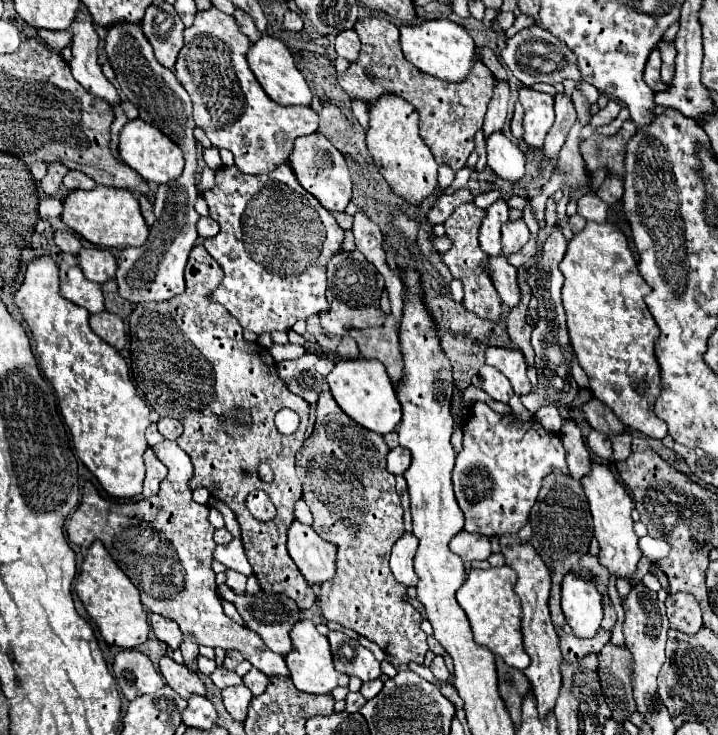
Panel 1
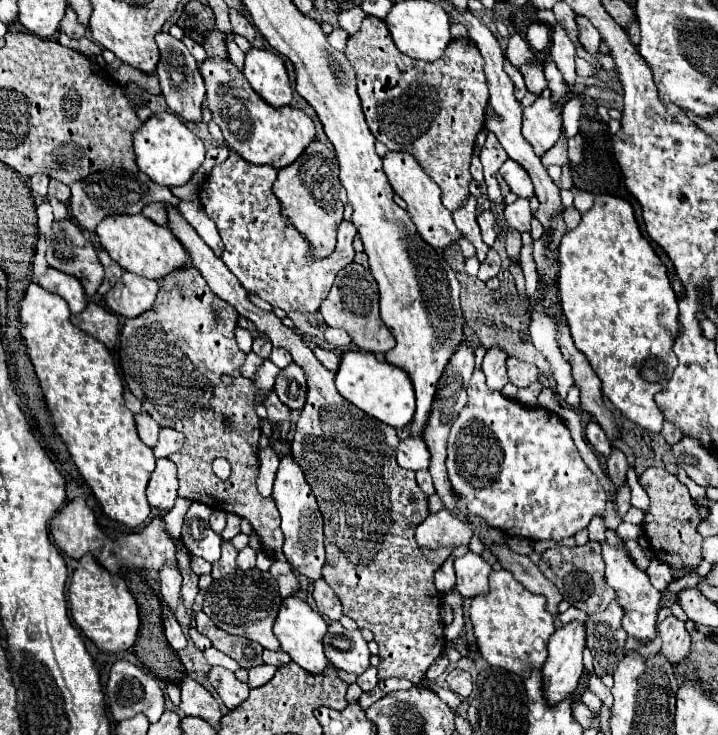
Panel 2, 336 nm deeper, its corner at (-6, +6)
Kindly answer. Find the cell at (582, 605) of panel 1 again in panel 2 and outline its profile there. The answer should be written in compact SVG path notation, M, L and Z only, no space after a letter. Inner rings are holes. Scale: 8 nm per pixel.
M570 621L556 629L548 643L548 659L542 665L548 703L558 703L572 695L584 671L582 653L586 649L584 621Z

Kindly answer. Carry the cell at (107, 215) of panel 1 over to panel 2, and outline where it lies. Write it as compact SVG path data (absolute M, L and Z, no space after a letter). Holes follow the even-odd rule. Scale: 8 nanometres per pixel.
M138 213L138 215L108 215L98 223L96 235L100 239L100 245L110 253L110 257L122 269L140 273L142 277L148 277L148 279L164 279L174 269L190 263L186 249L170 233L170 229L150 221L142 213Z

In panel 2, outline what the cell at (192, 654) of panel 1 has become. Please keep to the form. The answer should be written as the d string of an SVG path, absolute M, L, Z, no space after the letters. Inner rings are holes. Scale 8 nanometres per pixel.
M162 569L160 571L160 587L162 587L162 597L168 603L170 611L176 613L180 605L180 587L182 587L182 575L176 569Z

